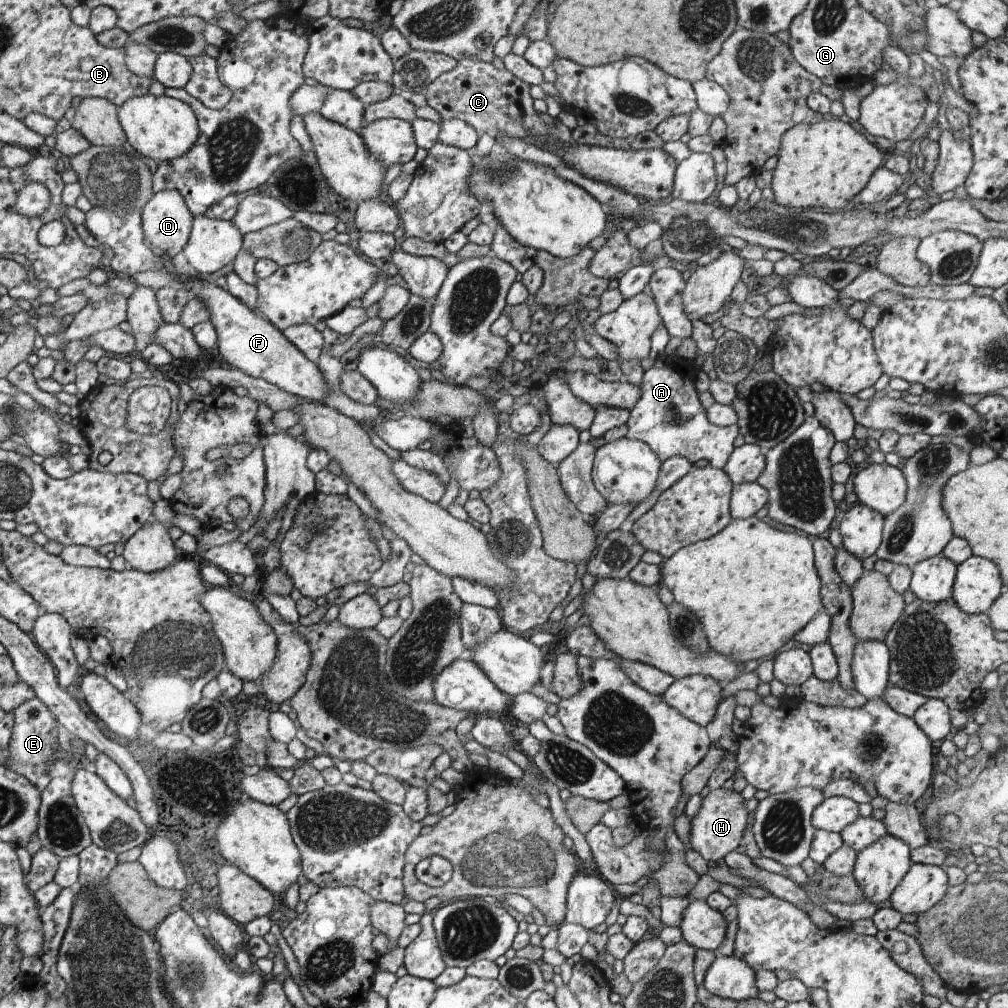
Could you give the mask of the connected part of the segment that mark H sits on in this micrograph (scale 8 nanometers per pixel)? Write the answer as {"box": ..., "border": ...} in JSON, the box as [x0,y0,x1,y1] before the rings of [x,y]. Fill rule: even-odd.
{"box":[689,788,751,864],"border":[[[719,788],[710,791],[703,797],[698,812],[692,816],[689,845],[710,864],[716,864],[720,858],[742,844],[742,835],[748,824],[751,805],[742,798],[740,793],[732,789]]]}

